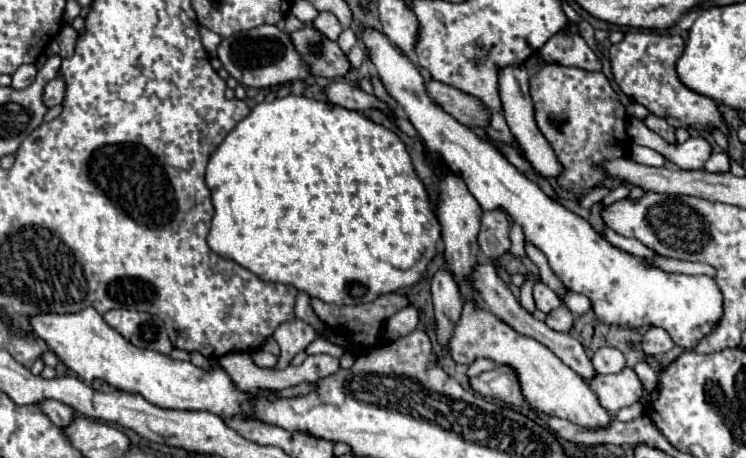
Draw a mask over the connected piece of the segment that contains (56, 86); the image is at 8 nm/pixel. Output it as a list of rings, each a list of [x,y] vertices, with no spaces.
[[[57,76],[57,78],[53,78],[53,80],[45,86],[45,90],[43,90],[43,104],[45,104],[47,108],[59,106],[59,104],[63,102],[63,96],[65,96],[65,84],[63,84],[63,80]]]

